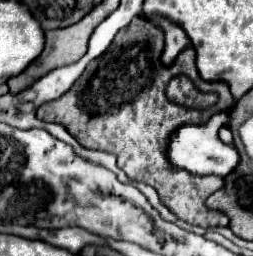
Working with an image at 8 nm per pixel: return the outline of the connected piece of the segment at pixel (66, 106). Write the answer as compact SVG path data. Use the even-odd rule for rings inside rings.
M135 17L127 29L121 29L109 49L93 59L85 73L75 81L75 85L61 95L59 99L47 101L37 109L37 117L41 121L61 123L69 129L69 133L89 149L101 149L117 155L117 165L127 173L131 181L147 183L157 189L163 205L173 211L177 217L187 215L191 225L199 227L215 227L227 225L229 219L221 211L209 209L205 205L207 197L223 187L221 177L195 177L181 169L171 169L165 161L165 139L173 129L183 123L203 123L213 113L227 111L233 105L233 97L229 93L229 85L223 83L215 87L219 101L207 109L193 109L185 105L171 103L165 95L165 87L171 75L185 73L191 77L195 87L201 91L203 79L195 67L195 51L185 49L169 67L161 63L165 37L161 37L161 29L143 17ZM175 183L189 183L189 193Z

